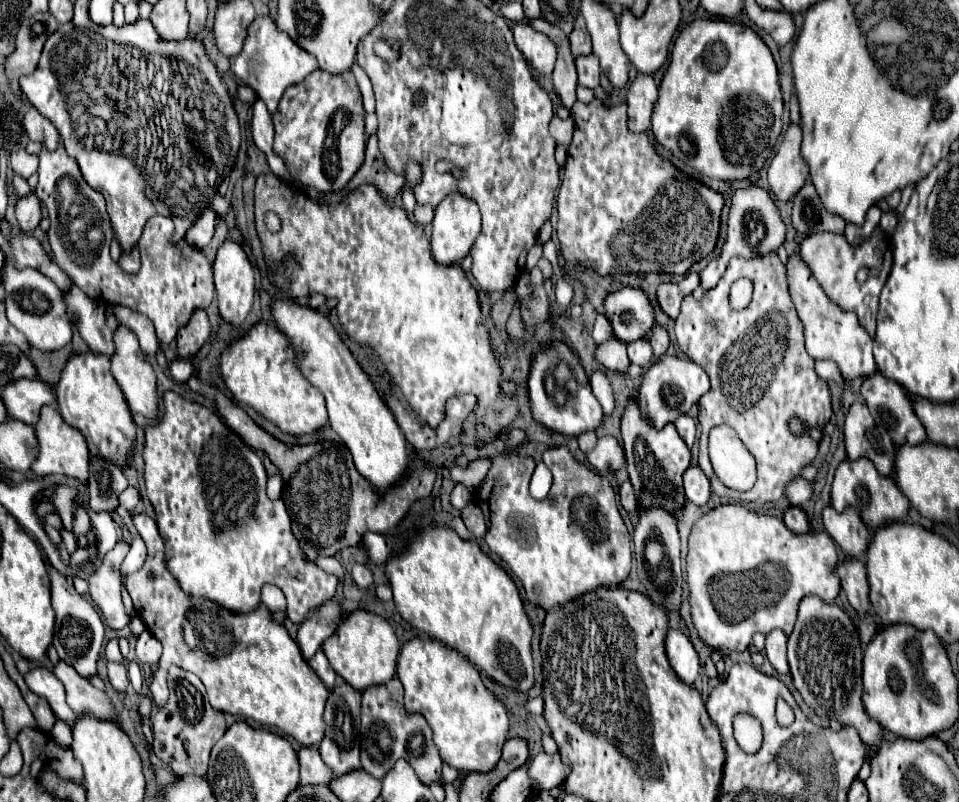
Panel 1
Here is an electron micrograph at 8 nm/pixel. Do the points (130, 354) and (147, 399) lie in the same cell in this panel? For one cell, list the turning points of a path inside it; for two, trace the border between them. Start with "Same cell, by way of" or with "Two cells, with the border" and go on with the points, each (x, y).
Same cell, by way of (134, 378)

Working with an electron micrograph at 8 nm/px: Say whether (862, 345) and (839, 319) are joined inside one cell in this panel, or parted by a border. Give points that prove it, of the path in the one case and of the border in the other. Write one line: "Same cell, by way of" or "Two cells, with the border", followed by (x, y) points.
Same cell, by way of (861, 339), (848, 328)

